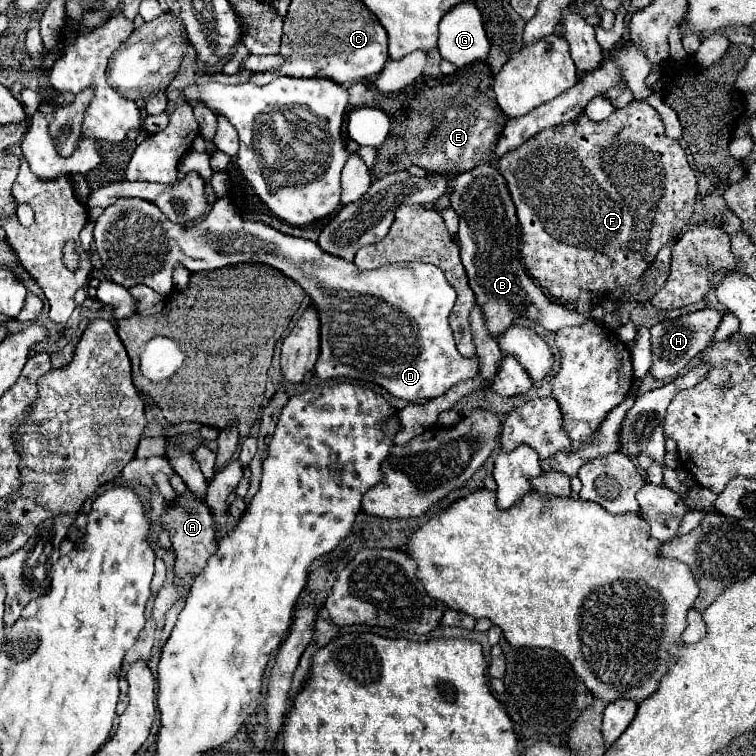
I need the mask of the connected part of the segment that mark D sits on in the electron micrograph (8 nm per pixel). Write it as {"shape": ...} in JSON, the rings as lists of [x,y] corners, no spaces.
{"shape":[[[225,197],[213,205],[201,227],[177,227],[169,223],[169,219],[159,211],[157,205],[151,205],[145,199],[119,199],[99,215],[99,219],[95,221],[93,237],[103,267],[109,271],[111,279],[117,285],[125,289],[131,289],[135,285],[147,285],[159,295],[171,293],[171,273],[177,263],[185,265],[191,273],[211,271],[235,263],[265,263],[279,269],[303,287],[303,291],[311,297],[311,301],[321,313],[321,355],[315,365],[315,375],[319,379],[361,379],[377,383],[385,387],[391,395],[415,403],[421,399],[429,401],[441,397],[449,387],[457,385],[457,381],[465,381],[465,377],[473,373],[473,365],[479,363],[477,357],[465,359],[455,347],[453,333],[447,321],[455,303],[455,291],[441,273],[441,269],[435,265],[393,263],[379,269],[361,271],[355,263],[325,253],[317,243],[309,239],[291,237],[265,223],[241,219]]]}

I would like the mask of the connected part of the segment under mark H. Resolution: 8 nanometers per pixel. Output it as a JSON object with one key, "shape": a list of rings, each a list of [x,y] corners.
{"shape":[[[703,309],[689,315],[683,315],[675,321],[661,321],[651,327],[651,351],[653,351],[653,365],[649,373],[655,379],[675,379],[685,371],[689,361],[697,357],[713,339],[713,333],[721,321],[721,313],[715,309]]]}

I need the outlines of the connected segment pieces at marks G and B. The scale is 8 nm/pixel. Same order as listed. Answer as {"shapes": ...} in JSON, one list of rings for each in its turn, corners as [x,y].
{"shapes":[[[[463,1],[443,15],[439,23],[439,53],[457,67],[487,57],[489,41],[473,1]]],[[[479,165],[469,173],[461,173],[455,177],[451,185],[451,207],[459,215],[459,247],[461,261],[469,277],[469,285],[475,291],[477,303],[485,307],[485,317],[493,329],[493,335],[507,329],[513,321],[519,319],[535,319],[547,331],[563,329],[569,325],[579,325],[587,317],[603,321],[605,311],[599,307],[589,315],[573,313],[571,309],[553,303],[541,287],[527,275],[521,257],[521,237],[517,229],[517,213],[507,189],[503,175],[493,165]]]]}

